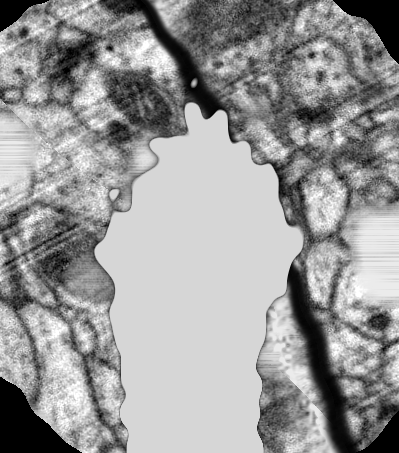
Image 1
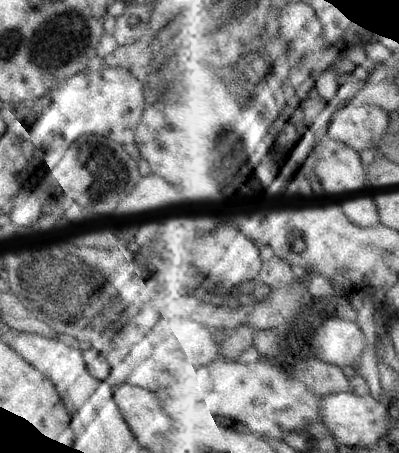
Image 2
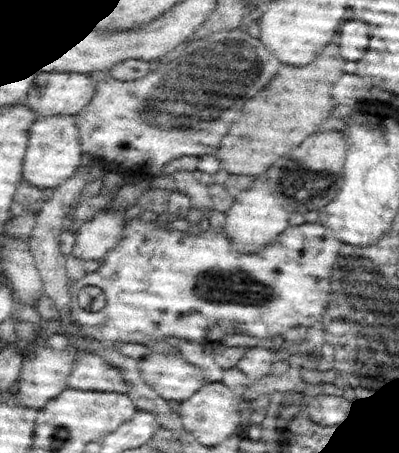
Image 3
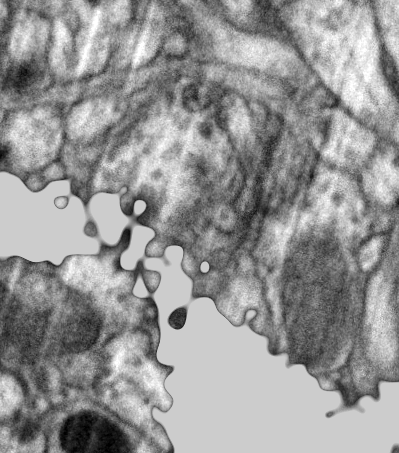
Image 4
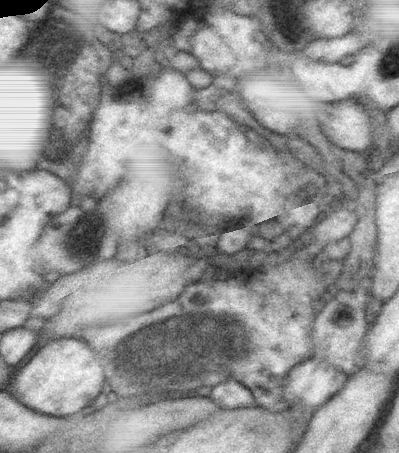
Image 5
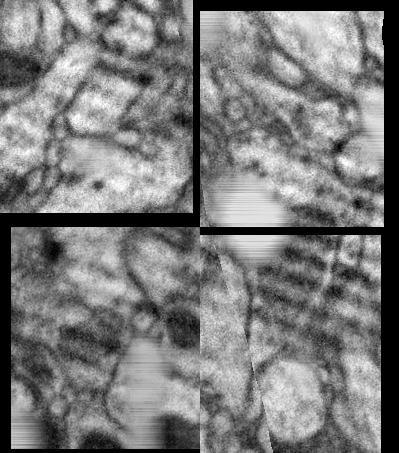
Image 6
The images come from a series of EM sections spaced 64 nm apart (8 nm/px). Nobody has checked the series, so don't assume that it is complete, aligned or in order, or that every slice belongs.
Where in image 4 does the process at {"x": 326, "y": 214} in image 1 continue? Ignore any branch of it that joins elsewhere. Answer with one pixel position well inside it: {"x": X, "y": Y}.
{"x": 87, "y": 120}

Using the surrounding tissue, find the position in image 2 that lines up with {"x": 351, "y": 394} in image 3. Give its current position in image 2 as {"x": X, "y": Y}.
{"x": 276, "y": 5}

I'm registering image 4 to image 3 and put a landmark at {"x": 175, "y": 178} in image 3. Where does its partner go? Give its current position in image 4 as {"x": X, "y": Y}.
{"x": 254, "y": 232}

